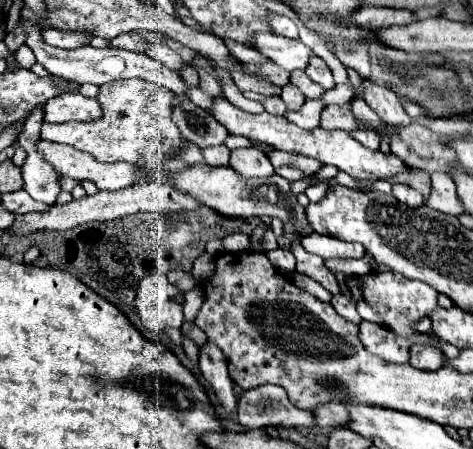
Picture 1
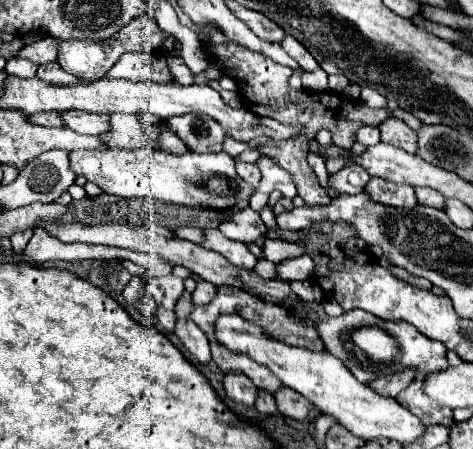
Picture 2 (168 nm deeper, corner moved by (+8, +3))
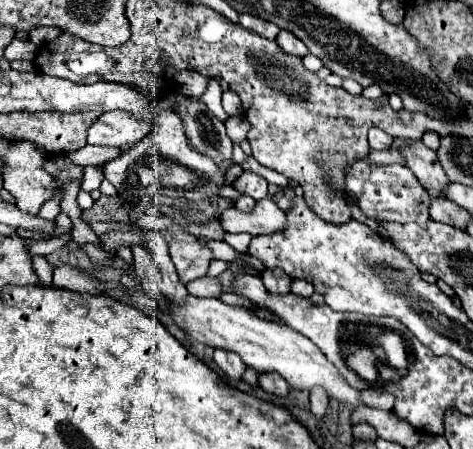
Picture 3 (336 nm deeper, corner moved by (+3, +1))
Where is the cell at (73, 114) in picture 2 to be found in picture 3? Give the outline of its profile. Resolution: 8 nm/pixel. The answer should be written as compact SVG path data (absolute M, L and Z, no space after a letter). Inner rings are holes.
M109 111L103 113L93 127L89 127L87 143L91 145L107 145L117 147L121 151L131 149L137 141L141 141L149 133L149 123L127 113L127 111Z

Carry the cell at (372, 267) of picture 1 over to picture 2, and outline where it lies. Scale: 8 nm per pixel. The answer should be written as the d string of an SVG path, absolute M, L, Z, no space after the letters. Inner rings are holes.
M302 255L298 259L288 259L288 261L282 261L278 265L278 277L282 281L304 281L304 279L310 279L314 275L314 259L308 257L308 255Z

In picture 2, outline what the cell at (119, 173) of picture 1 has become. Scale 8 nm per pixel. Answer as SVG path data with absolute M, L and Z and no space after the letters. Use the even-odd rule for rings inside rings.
M98 149L98 151L72 151L70 153L70 169L76 175L86 177L88 181L96 183L104 193L120 195L120 197L152 197L176 205L188 205L188 207L208 207L208 209L232 209L240 199L250 199L254 195L254 187L240 179L234 173L234 161L226 153L197 154L191 151L182 155L174 155L160 149L136 149L136 151L124 151L124 149ZM210 179L224 179L228 181L228 191L216 191L210 185Z

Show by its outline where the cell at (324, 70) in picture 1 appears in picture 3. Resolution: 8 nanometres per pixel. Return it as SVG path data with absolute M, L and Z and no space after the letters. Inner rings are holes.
M279 31L279 35L277 35L277 45L285 51L285 53L289 53L289 55L297 55L297 57L305 57L309 51L307 51L307 47L291 33L291 31Z

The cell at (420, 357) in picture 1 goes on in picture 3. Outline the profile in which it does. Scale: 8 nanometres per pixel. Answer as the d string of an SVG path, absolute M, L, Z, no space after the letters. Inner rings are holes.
M373 389L361 391L359 401L361 401L361 405L365 405L365 407L383 409L383 411L391 411L391 407L393 407L393 403L395 403L393 395L389 395L389 393L379 393L379 391L373 391Z

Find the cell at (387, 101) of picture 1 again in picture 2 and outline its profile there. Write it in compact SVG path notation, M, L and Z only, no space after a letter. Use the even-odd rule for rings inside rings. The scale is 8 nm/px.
M388 117L384 123L380 123L380 133L382 133L382 141L396 145L408 153L416 151L416 131L412 131L402 119L398 117Z

